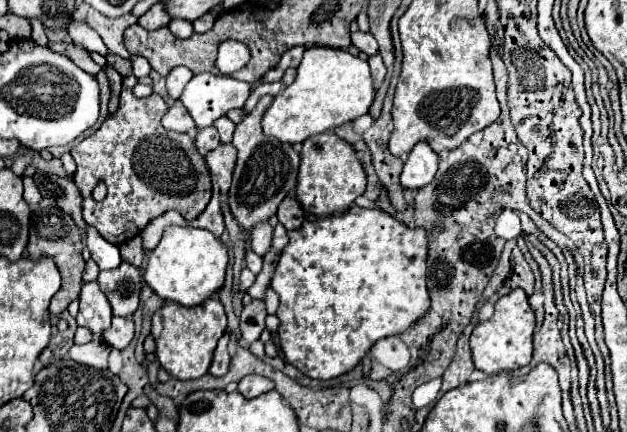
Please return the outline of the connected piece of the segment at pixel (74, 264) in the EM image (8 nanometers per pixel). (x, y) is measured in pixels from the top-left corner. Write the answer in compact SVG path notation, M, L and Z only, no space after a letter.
M43 207L43 209L35 209L33 215L31 215L31 235L29 235L29 245L27 245L27 255L29 259L37 261L41 257L51 257L61 273L61 289L55 293L55 297L51 299L51 305L49 305L49 311L53 315L59 315L61 311L67 309L67 305L79 297L79 291L81 291L81 275L83 275L83 267L85 267L85 261L81 257L81 249L83 249L83 243L81 243L81 233L75 225L75 221L65 215L59 207Z

